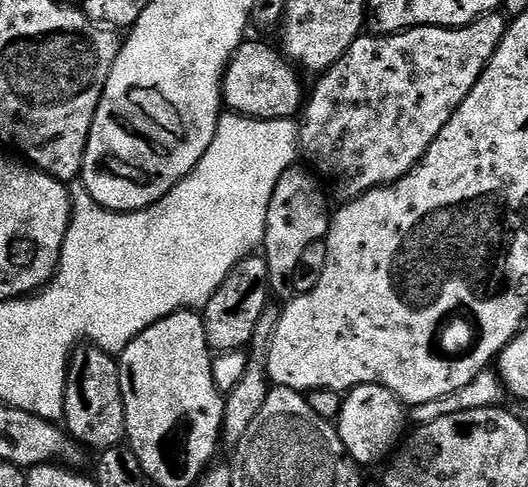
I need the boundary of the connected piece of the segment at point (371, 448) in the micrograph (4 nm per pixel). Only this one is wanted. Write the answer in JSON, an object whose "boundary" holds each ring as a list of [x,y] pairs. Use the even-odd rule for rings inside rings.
{"boundary":[[[371,381],[362,382],[345,394],[336,426],[351,457],[367,467],[385,460],[395,450],[405,432],[404,421],[406,425],[406,407],[399,394],[384,383]]]}

